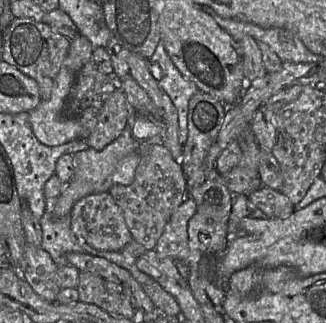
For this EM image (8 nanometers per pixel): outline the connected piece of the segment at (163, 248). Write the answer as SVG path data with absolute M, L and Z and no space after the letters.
M185 197L184 201L171 215L157 242L154 250L157 251L159 256L186 264L190 256L188 222L195 214L196 209L195 201L192 198Z

